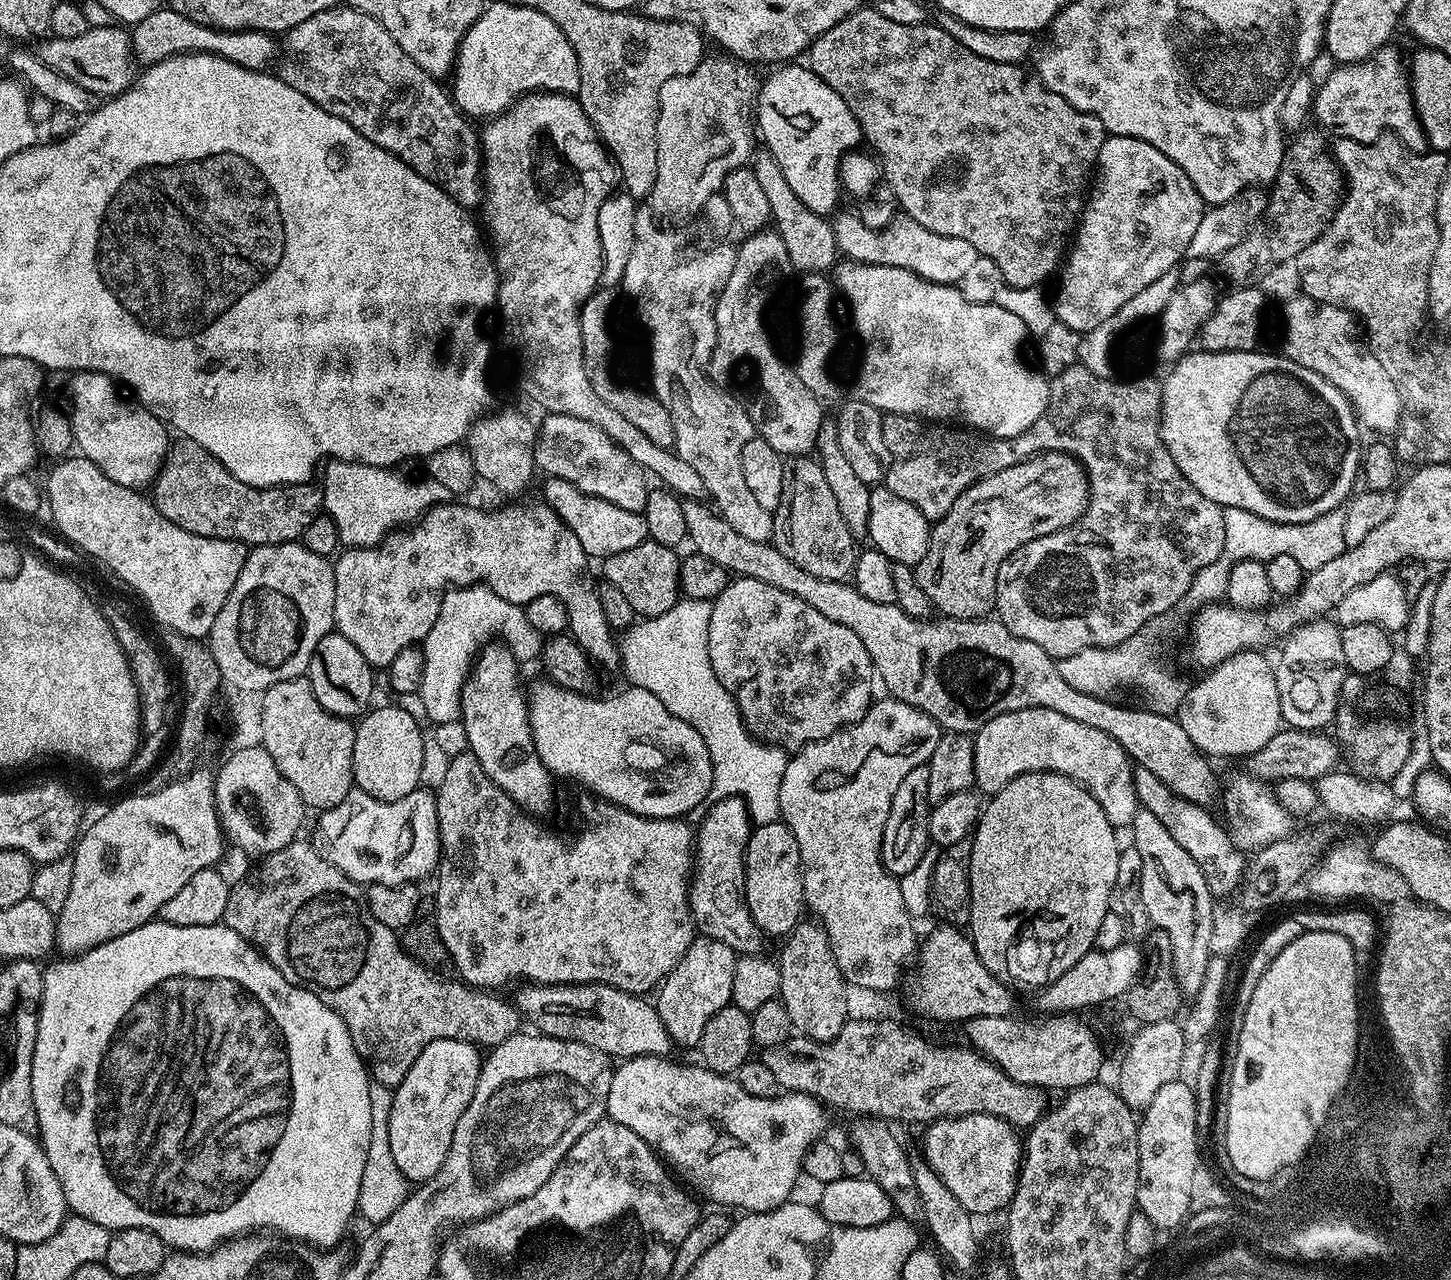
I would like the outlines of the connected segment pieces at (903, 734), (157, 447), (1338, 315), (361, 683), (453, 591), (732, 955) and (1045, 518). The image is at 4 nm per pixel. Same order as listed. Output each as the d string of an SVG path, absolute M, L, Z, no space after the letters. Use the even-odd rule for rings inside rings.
M893 698L885 699L877 699L868 709L868 713L857 724L852 724L848 728L841 728L839 732L826 737L825 740L819 740L817 744L807 744L789 759L782 776L779 817L783 823L787 824L789 830L794 834L794 838L798 838L800 862L804 865L804 903L807 911L813 912L817 916L813 917L827 934L832 953L838 962L838 970L842 970L845 981L851 987L853 984L856 988L869 988L872 992L890 991L899 982L904 967L907 964L909 967L910 961L918 952L918 936L916 940L916 928L912 925L915 924L914 917L906 910L906 902L902 898L899 879L891 876L884 868L884 863L880 860L880 851L882 850L882 834L886 830L886 818L890 814L890 806L894 802L894 794L898 794L898 786L902 782L902 778L906 778L906 774L910 774L910 770L927 764L934 754L934 746L938 746L942 735L940 725L922 710Z
M76 370L71 376L68 384L68 396L72 399L70 417L79 455L93 460L110 482L137 490L147 489L168 456L170 439L165 421L153 409L119 396L113 377L105 372Z
M1299 298L1292 301L1286 301L1282 304L1284 310L1284 348L1283 355L1289 356L1298 366L1314 368L1321 372L1335 388L1341 388L1347 394L1348 400L1355 408L1357 417L1365 429L1373 428L1376 432L1397 431L1400 417L1402 415L1402 405L1398 399L1400 391L1398 386L1390 378L1390 370L1378 362L1371 348L1363 339L1352 336L1358 332L1358 320L1353 316L1350 310L1342 306L1333 304L1323 304L1318 300L1309 298Z
M330 631L324 635L322 642L318 642L312 660L308 663L306 675L314 690L314 698L318 698L318 702L326 711L341 716L343 720L363 717L373 703L371 700L374 669L366 662L366 658L362 658L358 646L354 646L354 642L350 642L350 638L346 638L341 632Z
M485 584L451 588L439 604L438 618L422 641L423 676L418 699L433 725L455 722L461 712L461 690L484 645L499 640L507 643L517 663L536 659L543 653L544 637L526 619L523 607L494 594Z
M697 935L671 974L664 977L655 993L654 1003L673 1045L695 1049L702 1038L702 1030L706 1030L706 1022L710 1022L718 1010L732 1003L737 959L738 953L726 946L726 942Z
M1045 450L1021 464L998 470L983 476L977 484L971 484L954 502L954 506L941 520L931 525L928 545L922 562L914 566L918 586L926 590L933 609L941 617L962 620L978 620L993 611L996 602L996 579L999 567L1019 547L1026 546L1034 538L1054 534L1059 528L1068 528L1083 516L1090 506L1088 500L1090 481L1084 465L1070 452Z

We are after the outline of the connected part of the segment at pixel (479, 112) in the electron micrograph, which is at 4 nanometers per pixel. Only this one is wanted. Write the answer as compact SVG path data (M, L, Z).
M506 2L489 3L482 15L473 22L462 38L456 52L456 63L450 73L450 95L457 108L469 118L491 118L506 111L515 100L529 92L563 92L576 94L580 91L580 67L572 49L572 43L542 14L526 6L510 6Z

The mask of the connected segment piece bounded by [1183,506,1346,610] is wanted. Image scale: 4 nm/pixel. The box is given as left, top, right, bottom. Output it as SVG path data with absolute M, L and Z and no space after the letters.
M1343 506L1330 510L1325 516L1301 524L1270 522L1266 518L1258 518L1258 514L1250 514L1250 510L1237 508L1227 509L1224 521L1226 522L1224 555L1210 566L1198 570L1194 582L1190 582L1190 590L1184 596L1183 603L1189 604L1192 610L1199 610L1206 604L1215 604L1225 599L1226 582L1235 561L1267 562L1278 558L1278 554L1290 554L1290 558L1295 558L1298 566L1302 566L1305 573L1309 573L1318 570L1318 566L1326 566L1326 562L1338 558L1338 554L1346 551L1344 546L1346 510Z

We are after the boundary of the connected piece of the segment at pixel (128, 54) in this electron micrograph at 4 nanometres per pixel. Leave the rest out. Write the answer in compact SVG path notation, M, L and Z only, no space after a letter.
M88 27L86 34L78 34L76 38L58 38L49 35L41 39L39 44L38 55L42 62L46 62L46 66L70 78L71 82L76 82L79 86L94 91L101 98L119 96L132 85L134 79L132 37L123 27Z

